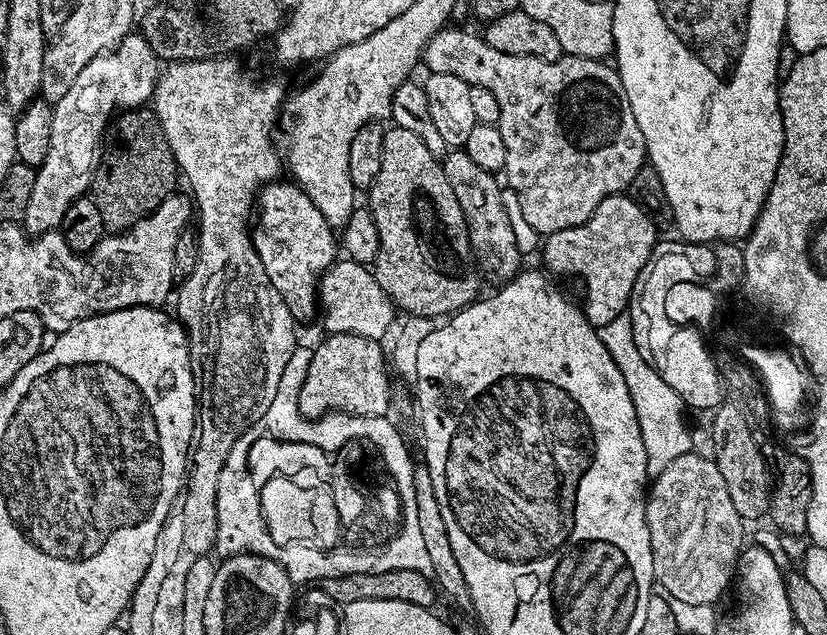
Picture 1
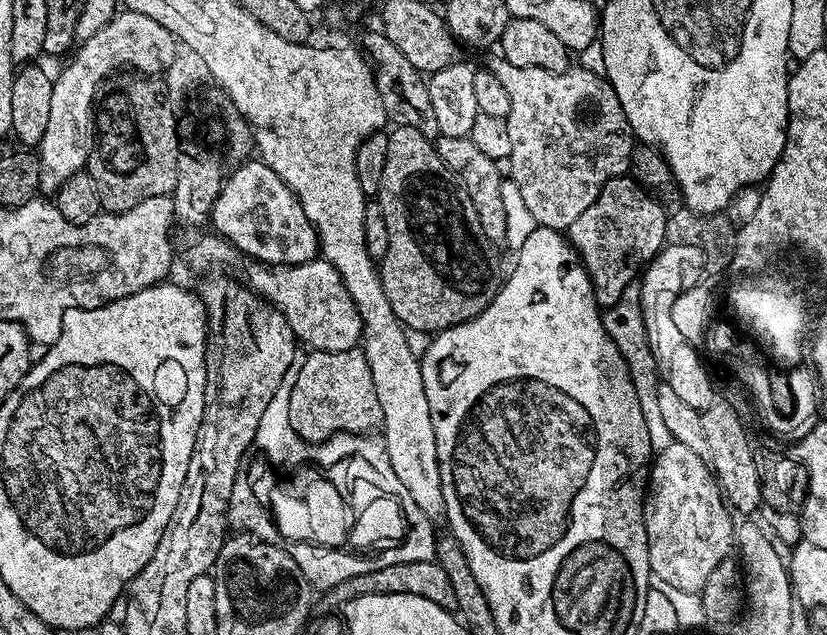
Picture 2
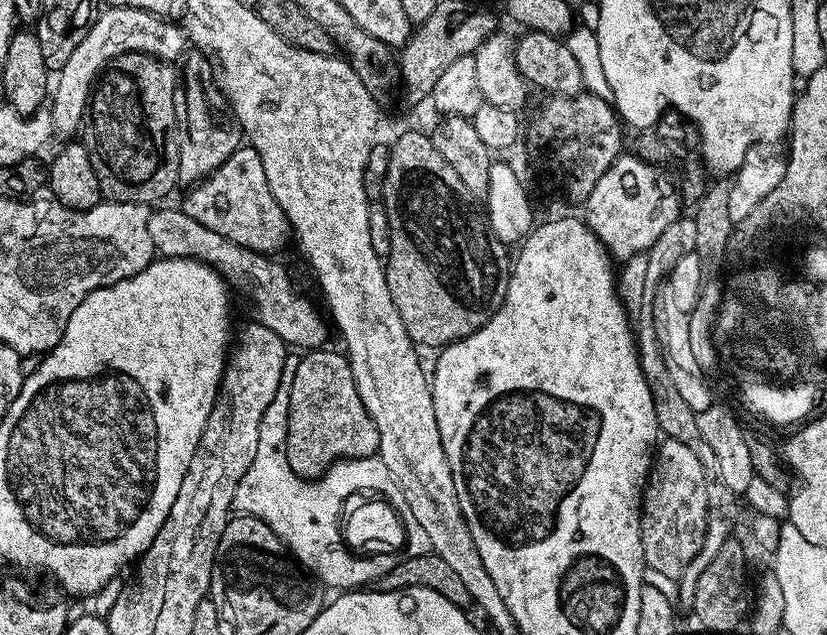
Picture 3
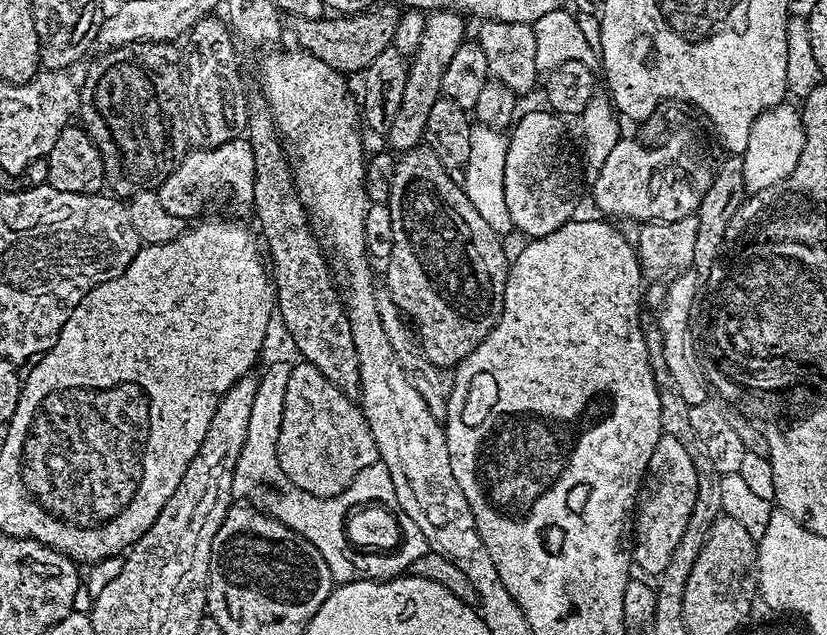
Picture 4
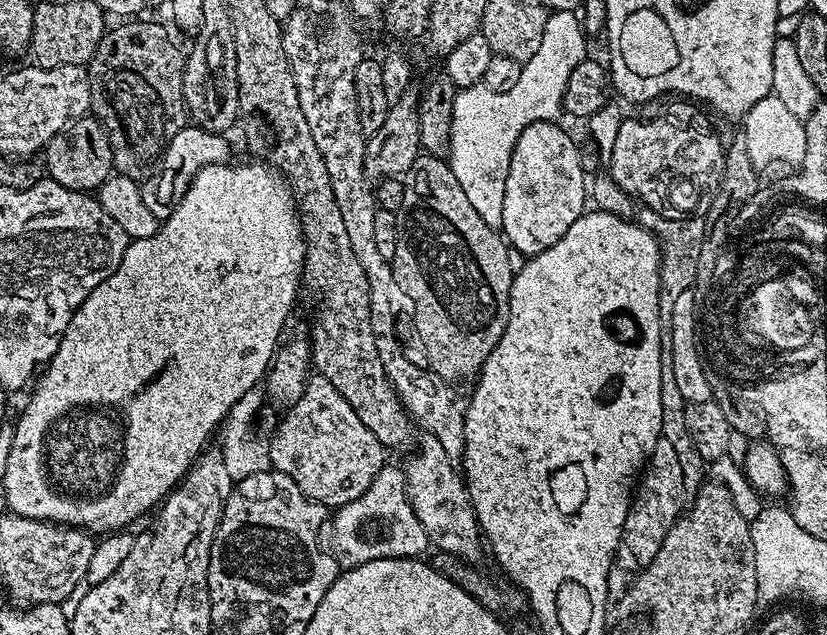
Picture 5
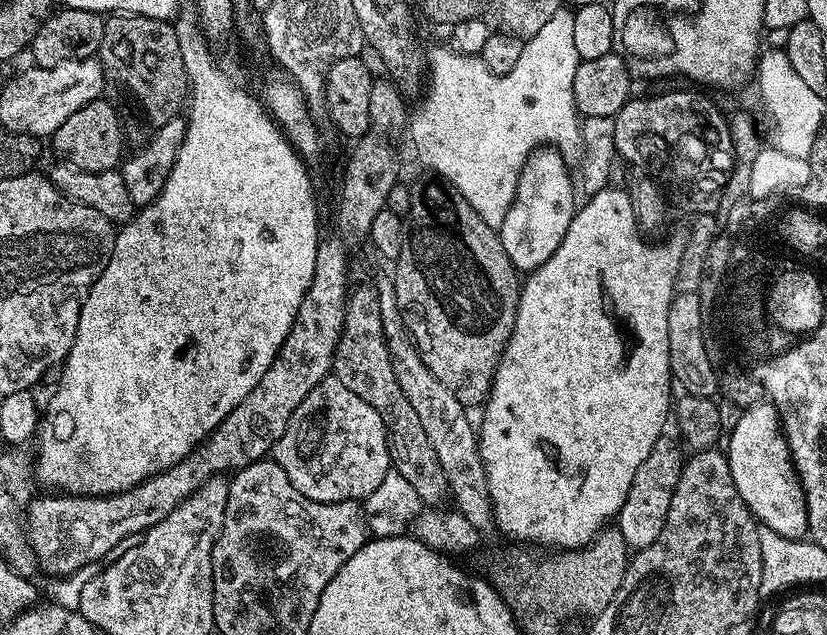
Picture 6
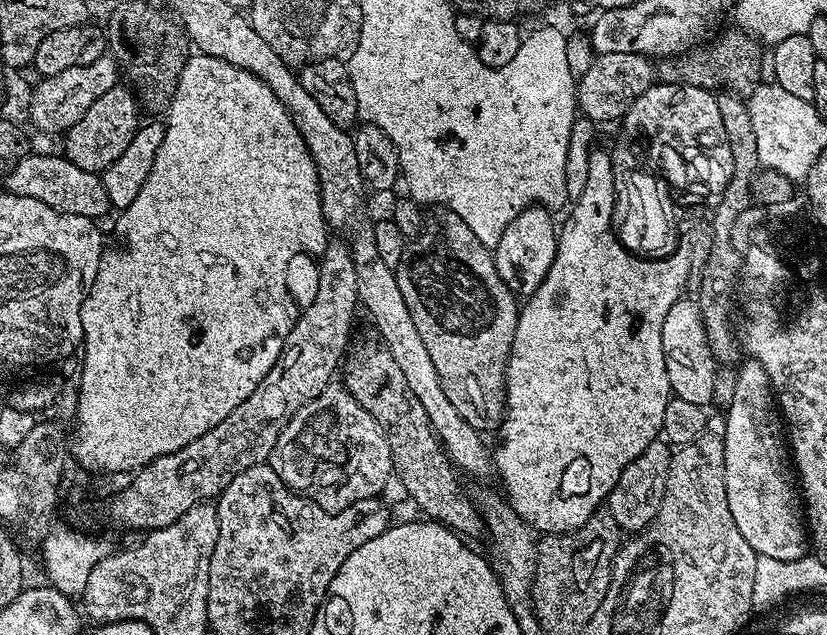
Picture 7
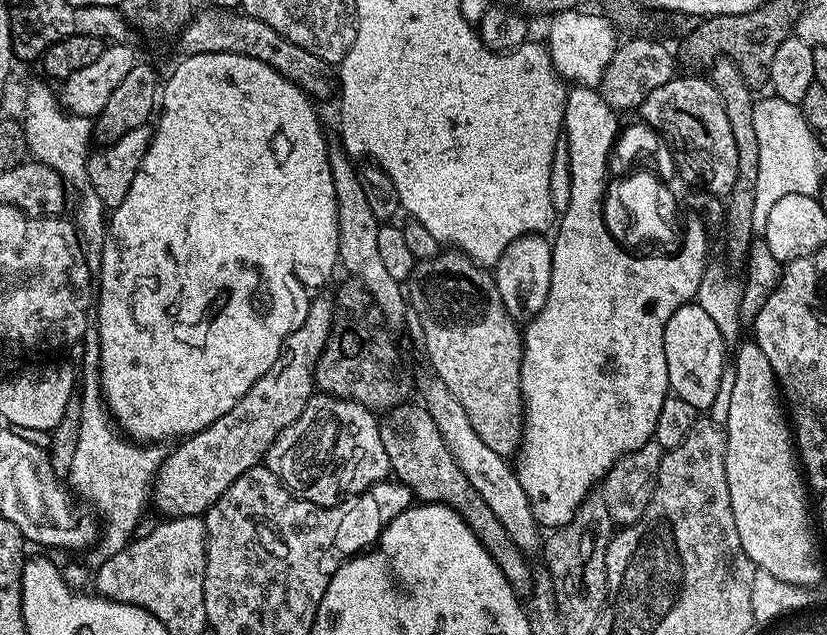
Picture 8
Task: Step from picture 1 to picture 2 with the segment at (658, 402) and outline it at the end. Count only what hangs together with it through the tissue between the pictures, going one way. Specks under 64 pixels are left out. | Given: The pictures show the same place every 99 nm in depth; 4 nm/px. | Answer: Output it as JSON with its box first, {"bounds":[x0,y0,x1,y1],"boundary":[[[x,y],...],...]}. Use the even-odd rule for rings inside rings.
{"bounds":[601,280,674,452],"boundary":[[[635,280],[630,286],[626,286],[625,290],[622,290],[618,302],[614,306],[605,309],[601,316],[603,318],[603,328],[610,335],[611,340],[627,364],[627,372],[631,376],[631,382],[634,383],[635,393],[638,394],[638,402],[642,406],[643,418],[646,419],[646,428],[650,436],[652,449],[656,452],[666,449],[674,441],[663,421],[663,417],[661,417],[658,405],[656,392],[660,383],[659,368],[657,360],[650,350],[645,319],[642,318],[641,286],[639,281]]]}

